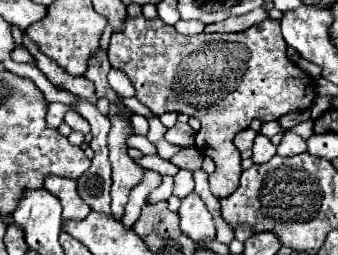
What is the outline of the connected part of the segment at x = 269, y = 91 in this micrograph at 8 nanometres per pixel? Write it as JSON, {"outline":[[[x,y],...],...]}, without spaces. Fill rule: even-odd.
{"outline":[[[127,17],[123,29],[111,35],[109,45],[109,63],[111,67],[123,69],[135,87],[135,97],[149,107],[155,115],[163,115],[167,111],[187,113],[201,121],[201,131],[195,137],[195,147],[209,155],[217,169],[209,175],[211,193],[219,199],[231,195],[239,185],[241,175],[241,157],[237,147],[233,145],[233,137],[247,129],[253,119],[273,121],[285,113],[309,109],[315,101],[315,81],[299,69],[287,57],[287,45],[281,37],[279,21],[265,19],[259,25],[253,25],[239,33],[201,33],[201,35],[181,35],[173,25],[163,23],[161,19],[145,19]]]}

